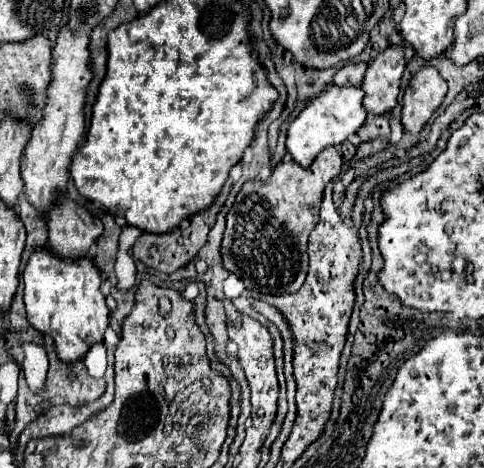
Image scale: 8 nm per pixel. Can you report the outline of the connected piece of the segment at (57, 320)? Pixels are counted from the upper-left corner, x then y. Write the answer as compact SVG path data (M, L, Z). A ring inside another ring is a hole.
M39 248L25 266L23 280L27 320L37 332L51 334L61 362L77 362L91 346L103 342L103 332L109 326L109 308L101 294L103 280L95 272L93 260L59 260L47 248Z

